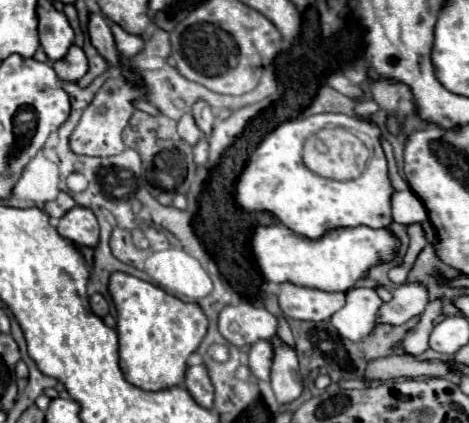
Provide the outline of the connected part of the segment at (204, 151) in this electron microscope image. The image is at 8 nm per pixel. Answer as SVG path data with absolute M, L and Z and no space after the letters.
M202 134L202 138L198 140L198 144L194 146L194 162L198 166L202 166L208 160L208 136Z

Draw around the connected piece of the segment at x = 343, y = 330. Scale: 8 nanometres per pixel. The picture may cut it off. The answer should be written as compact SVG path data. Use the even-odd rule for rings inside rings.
M352 288L346 292L346 304L332 314L330 322L340 336L358 342L374 330L376 312L382 300L374 288Z

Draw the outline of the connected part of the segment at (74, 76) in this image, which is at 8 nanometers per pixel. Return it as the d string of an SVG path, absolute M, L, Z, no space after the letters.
M72 44L68 48L68 54L64 58L60 58L60 62L52 62L52 68L56 70L58 78L76 82L76 80L80 80L86 74L88 60L86 60L82 48L78 48L78 46Z

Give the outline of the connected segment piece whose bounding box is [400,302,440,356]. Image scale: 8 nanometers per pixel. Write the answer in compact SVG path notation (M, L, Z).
M430 302L424 310L424 314L420 316L420 322L410 328L406 332L406 336L400 340L400 348L406 352L406 354L412 354L412 356L420 356L428 350L428 338L430 338L430 332L434 328L434 318L440 316L440 302Z

